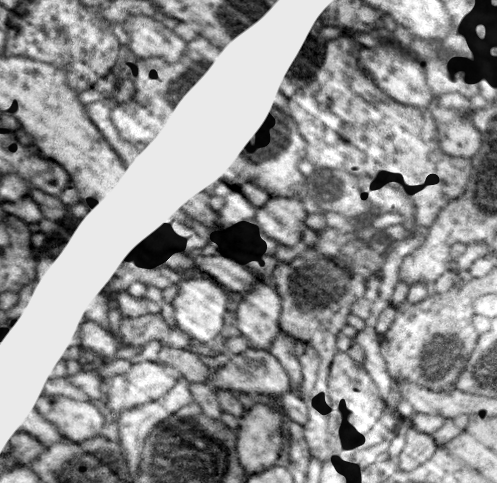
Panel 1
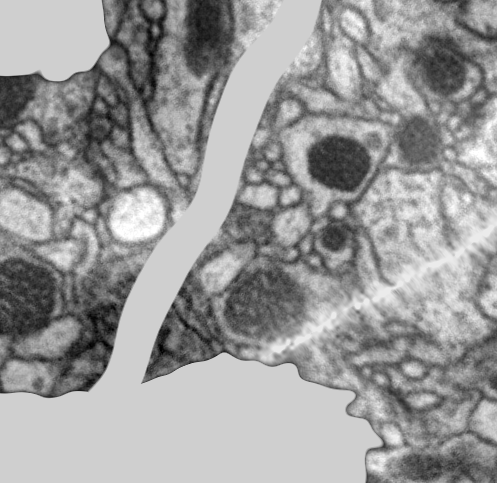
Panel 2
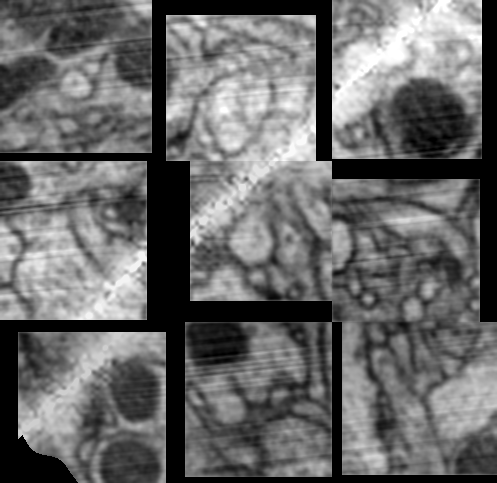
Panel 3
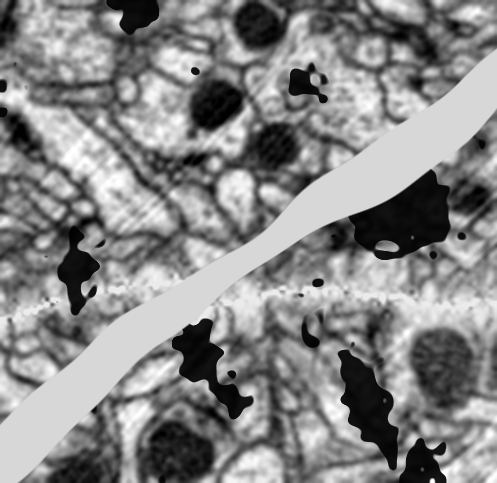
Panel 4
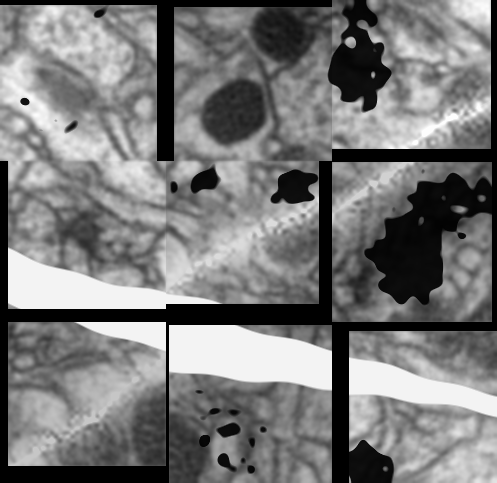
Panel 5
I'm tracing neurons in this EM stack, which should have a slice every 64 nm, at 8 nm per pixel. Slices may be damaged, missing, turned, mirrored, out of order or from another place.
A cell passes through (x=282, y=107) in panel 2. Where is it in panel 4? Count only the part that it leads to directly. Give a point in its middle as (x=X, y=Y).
(x=126, y=87)

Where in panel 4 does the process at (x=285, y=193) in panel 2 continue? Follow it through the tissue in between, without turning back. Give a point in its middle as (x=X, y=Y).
(x=215, y=164)

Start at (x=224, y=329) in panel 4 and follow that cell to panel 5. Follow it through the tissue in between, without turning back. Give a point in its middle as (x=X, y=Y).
(x=230, y=280)

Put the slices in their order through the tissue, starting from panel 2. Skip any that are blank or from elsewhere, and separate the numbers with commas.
2, 5, 1, 3, 4

